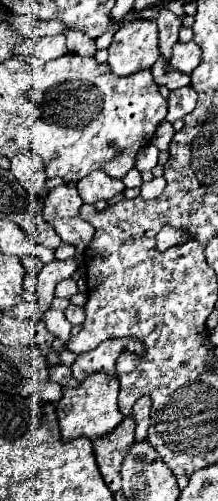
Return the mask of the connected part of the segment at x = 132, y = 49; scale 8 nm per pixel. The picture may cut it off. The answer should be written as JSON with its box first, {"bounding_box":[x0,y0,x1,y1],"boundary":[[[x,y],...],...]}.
{"bounding_box":[108,22,160,76],"boundary":[[[124,22],[114,34],[114,42],[108,48],[108,54],[108,64],[118,76],[152,68],[152,64],[160,58],[156,22]]]}

